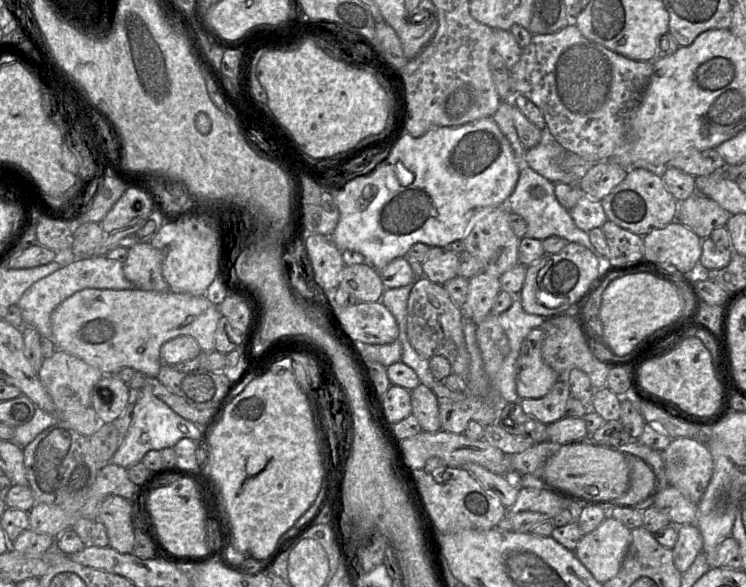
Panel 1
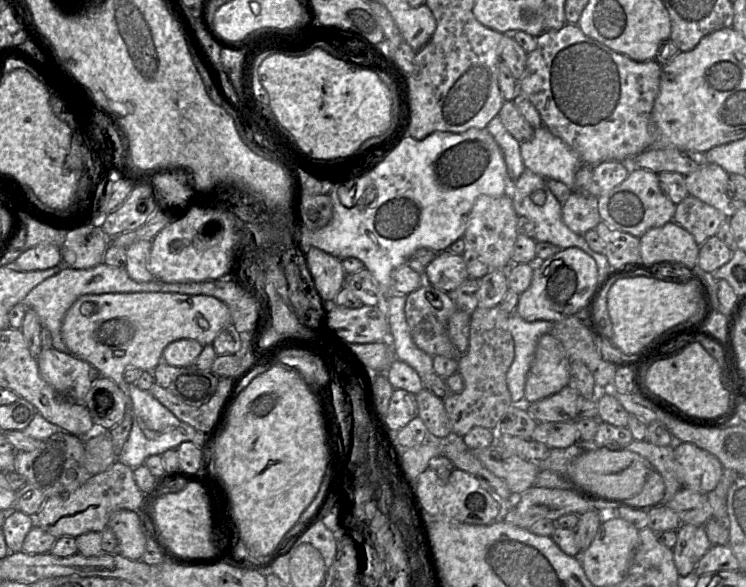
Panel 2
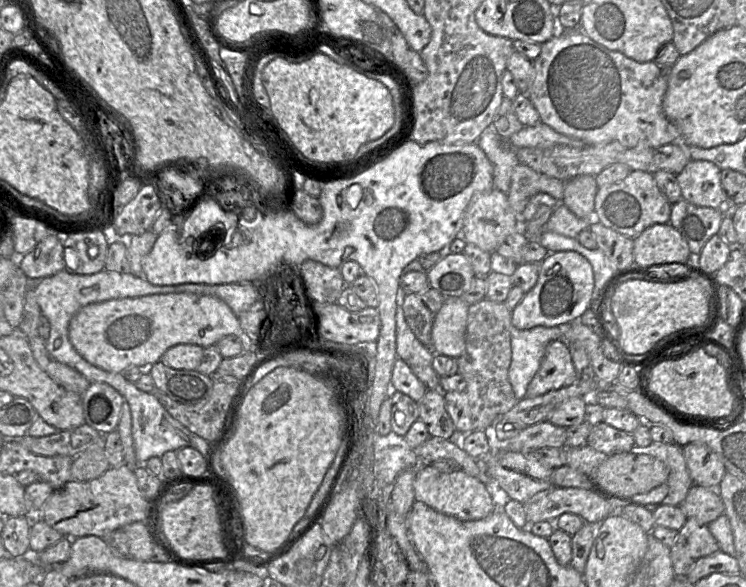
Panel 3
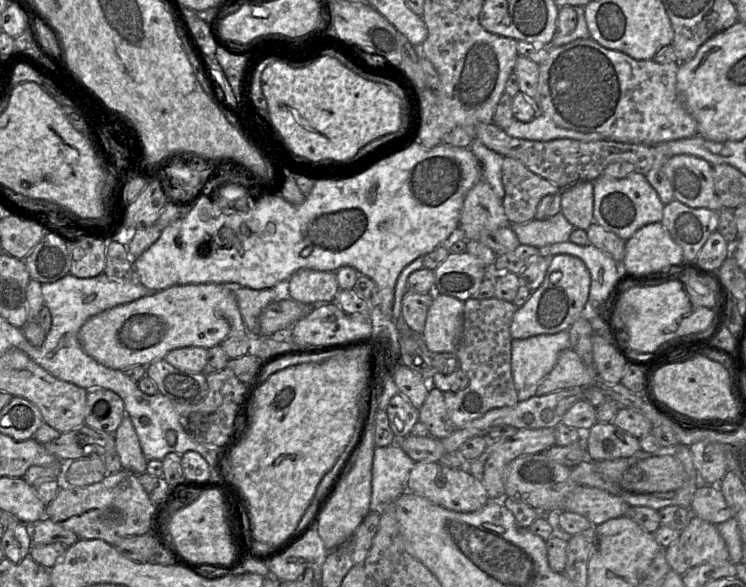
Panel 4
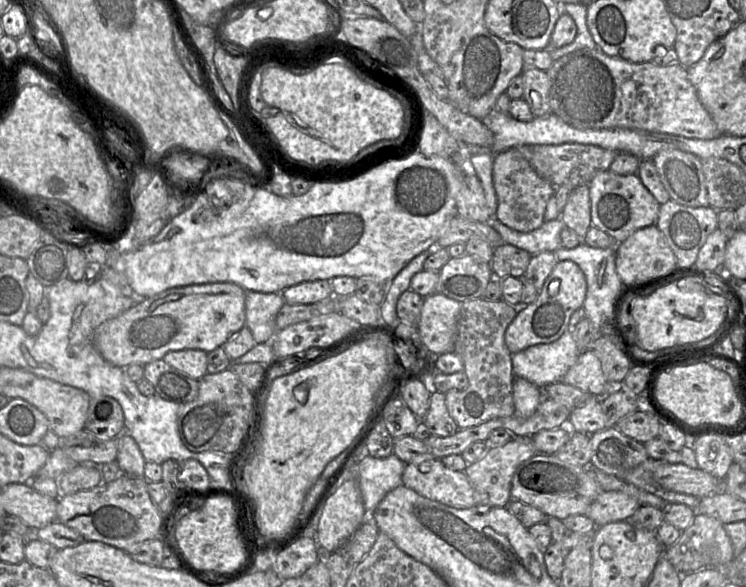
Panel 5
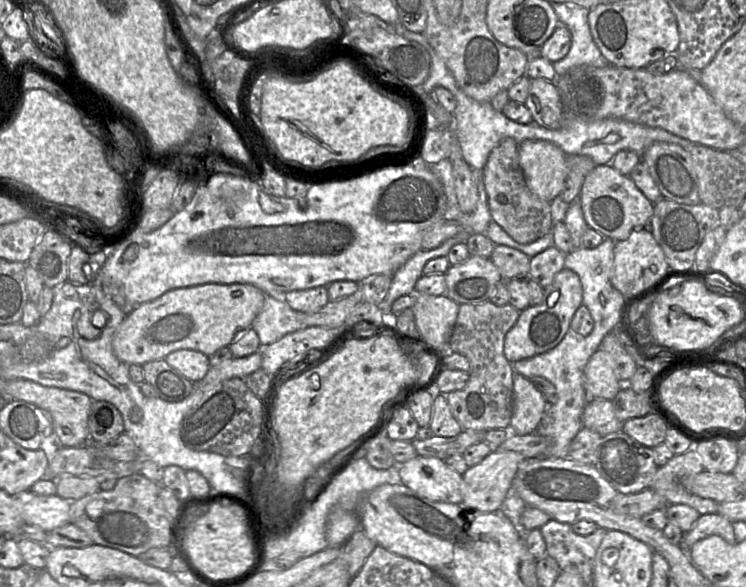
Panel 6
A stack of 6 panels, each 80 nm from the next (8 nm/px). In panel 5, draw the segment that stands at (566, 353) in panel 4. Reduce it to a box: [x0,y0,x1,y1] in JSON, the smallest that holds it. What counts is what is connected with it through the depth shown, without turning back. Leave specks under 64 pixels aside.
[562,349,612,397]

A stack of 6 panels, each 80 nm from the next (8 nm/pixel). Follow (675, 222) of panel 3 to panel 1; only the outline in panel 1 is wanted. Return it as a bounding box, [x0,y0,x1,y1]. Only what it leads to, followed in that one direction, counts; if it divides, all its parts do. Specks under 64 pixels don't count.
[676,191,730,239]

